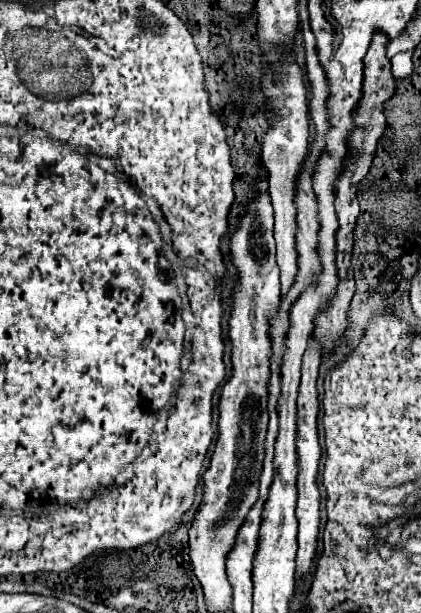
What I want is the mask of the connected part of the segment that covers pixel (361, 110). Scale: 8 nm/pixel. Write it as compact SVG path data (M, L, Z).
M379 34L373 36L373 44L369 46L367 54L365 54L365 74L363 74L363 98L359 100L357 104L357 110L353 112L353 120L355 120L355 132L349 136L347 140L347 146L353 148L349 150L349 158L351 162L361 162L363 166L369 166L373 156L371 154L371 148L377 148L377 142L381 140L383 136L383 130L385 130L385 116L383 116L383 104L393 96L395 92L395 80L393 80L393 74L391 74L391 62L389 58L385 56L385 40L389 40L385 34Z

